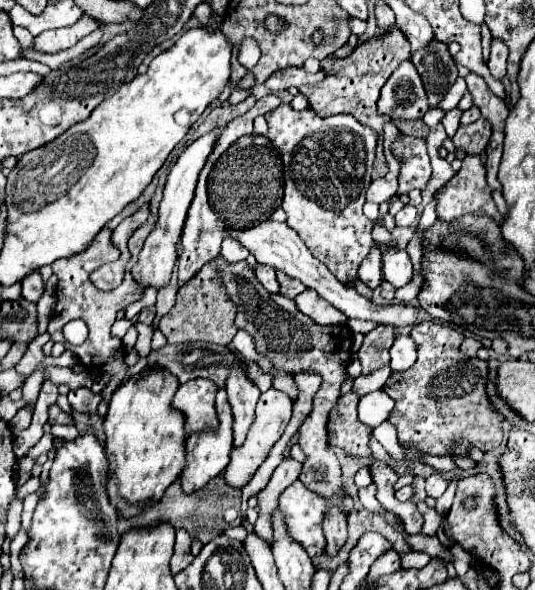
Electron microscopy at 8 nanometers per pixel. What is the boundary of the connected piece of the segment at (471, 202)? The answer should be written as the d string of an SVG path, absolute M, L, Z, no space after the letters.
M466 156L462 160L462 172L458 172L452 180L448 180L442 188L436 190L434 194L434 200L436 200L436 214L438 214L438 220L446 222L446 224L454 224L458 222L464 214L468 212L480 212L480 214L486 214L490 216L494 222L502 222L504 218L500 216L500 212L496 210L496 204L492 200L492 190L488 188L486 184L486 170L484 170L484 164L480 160L480 156Z

